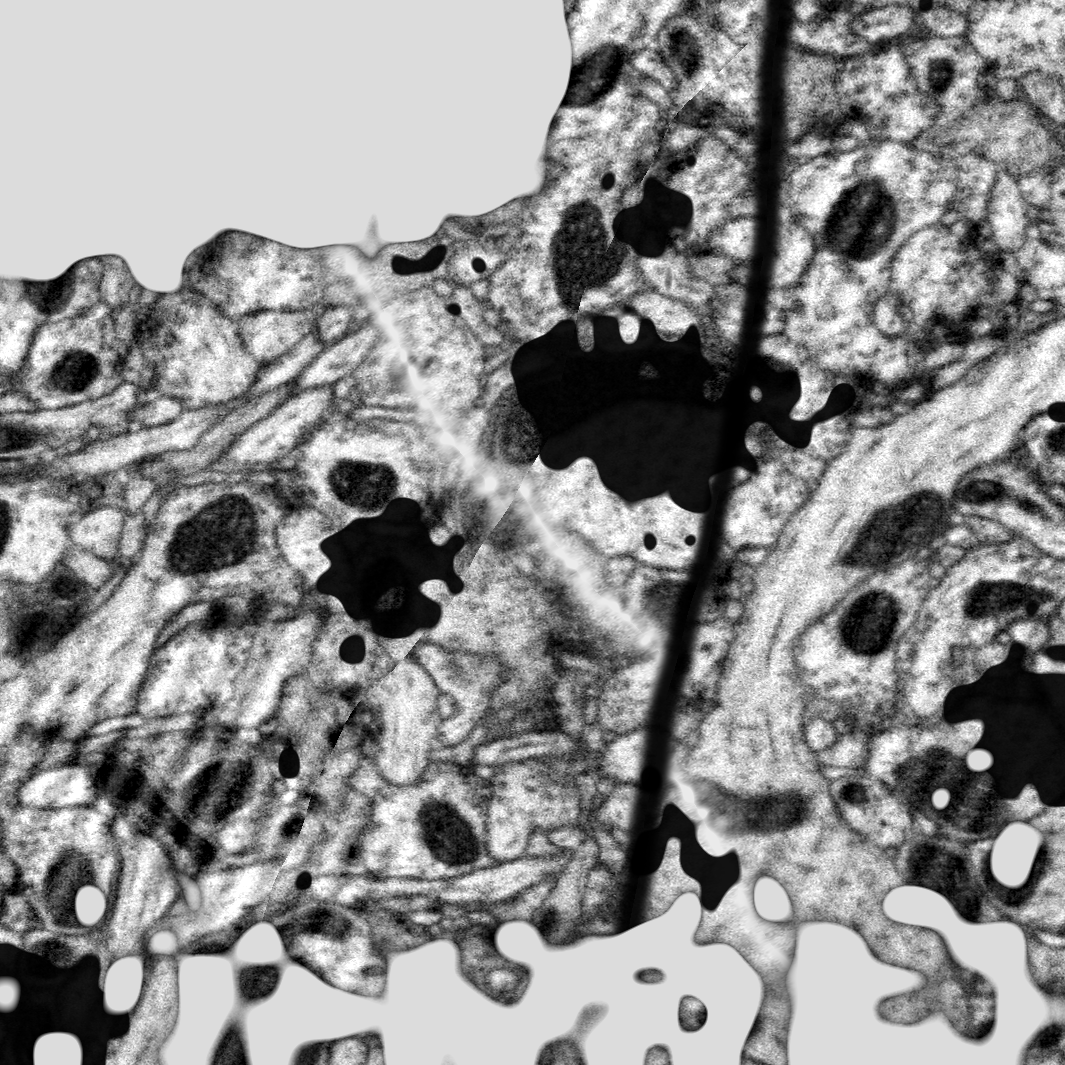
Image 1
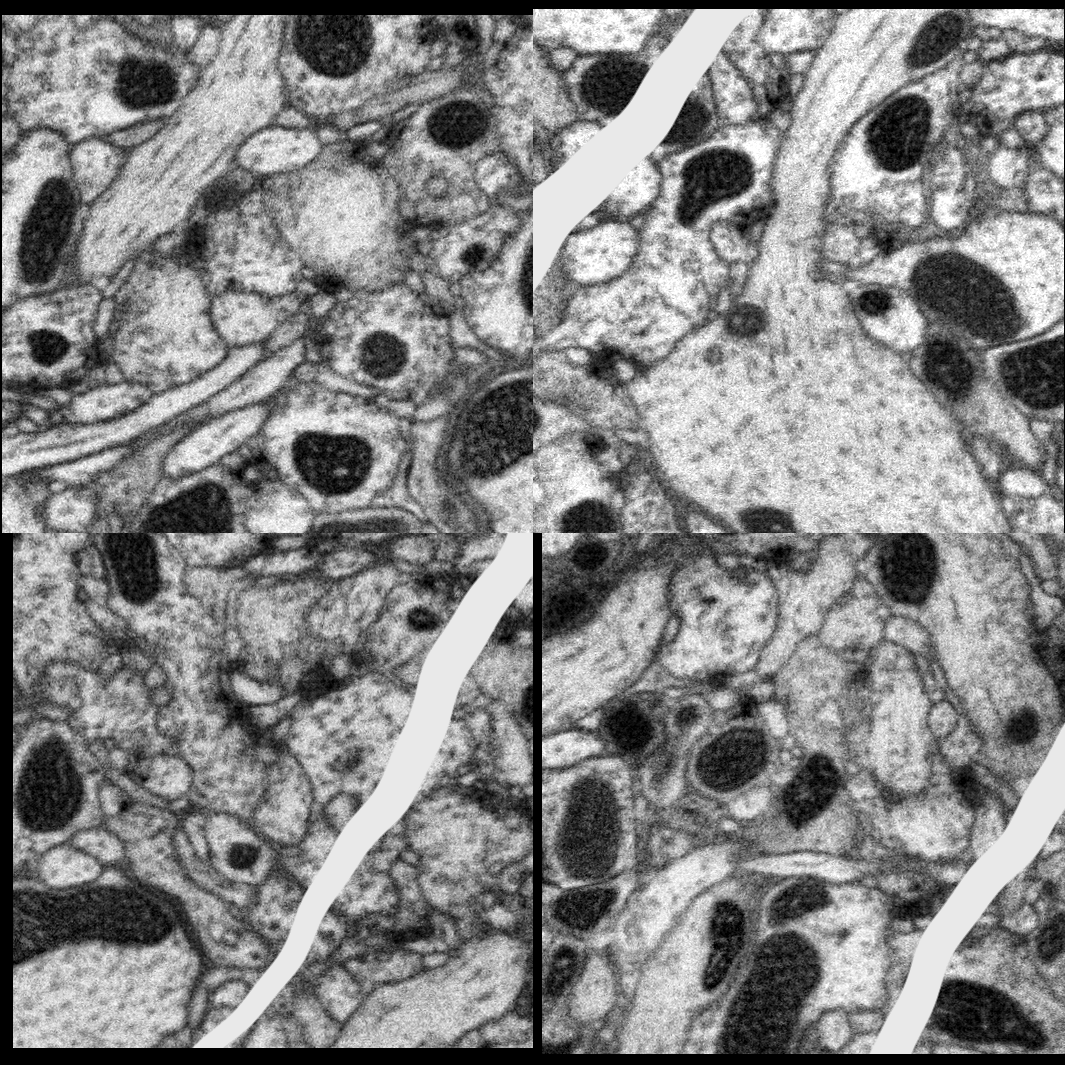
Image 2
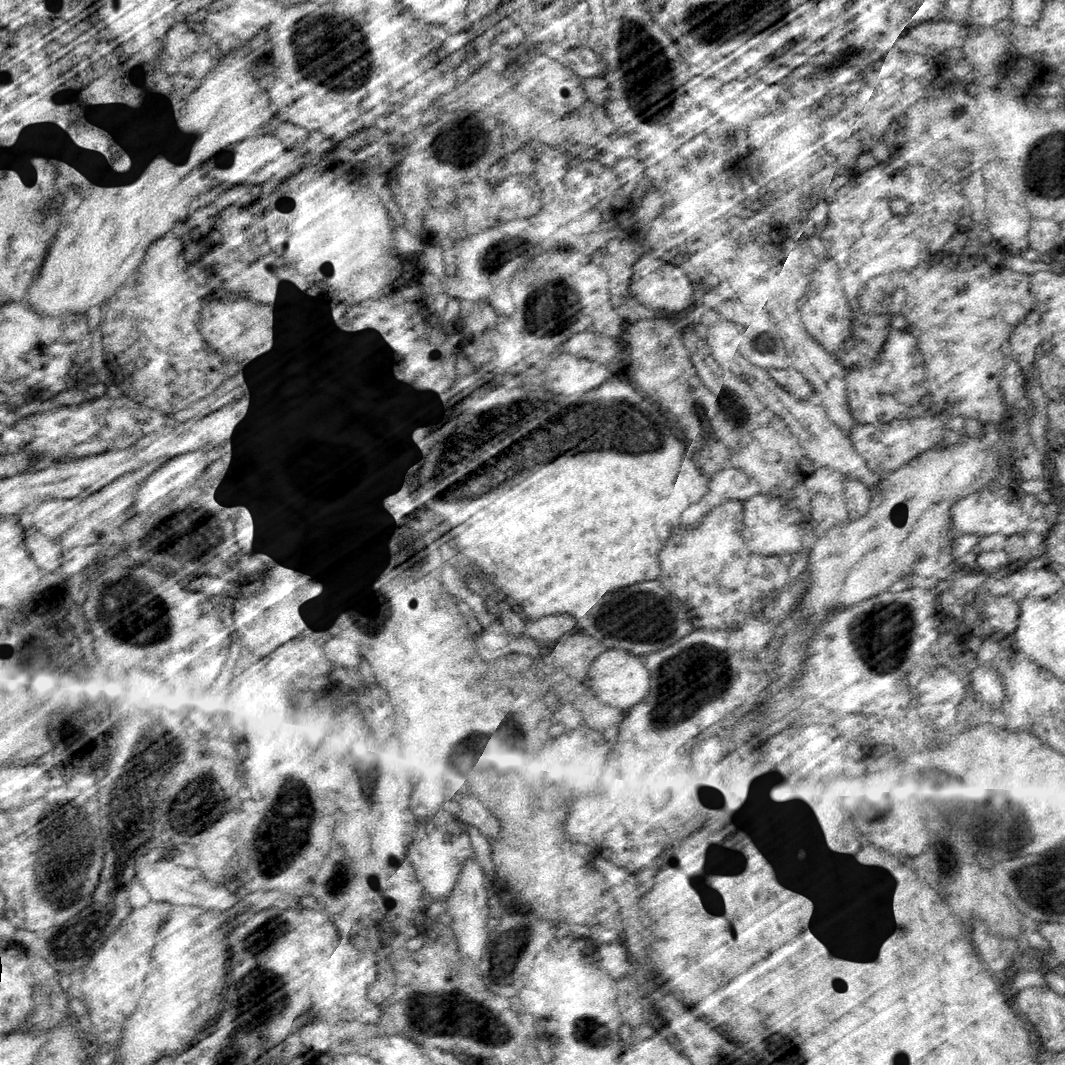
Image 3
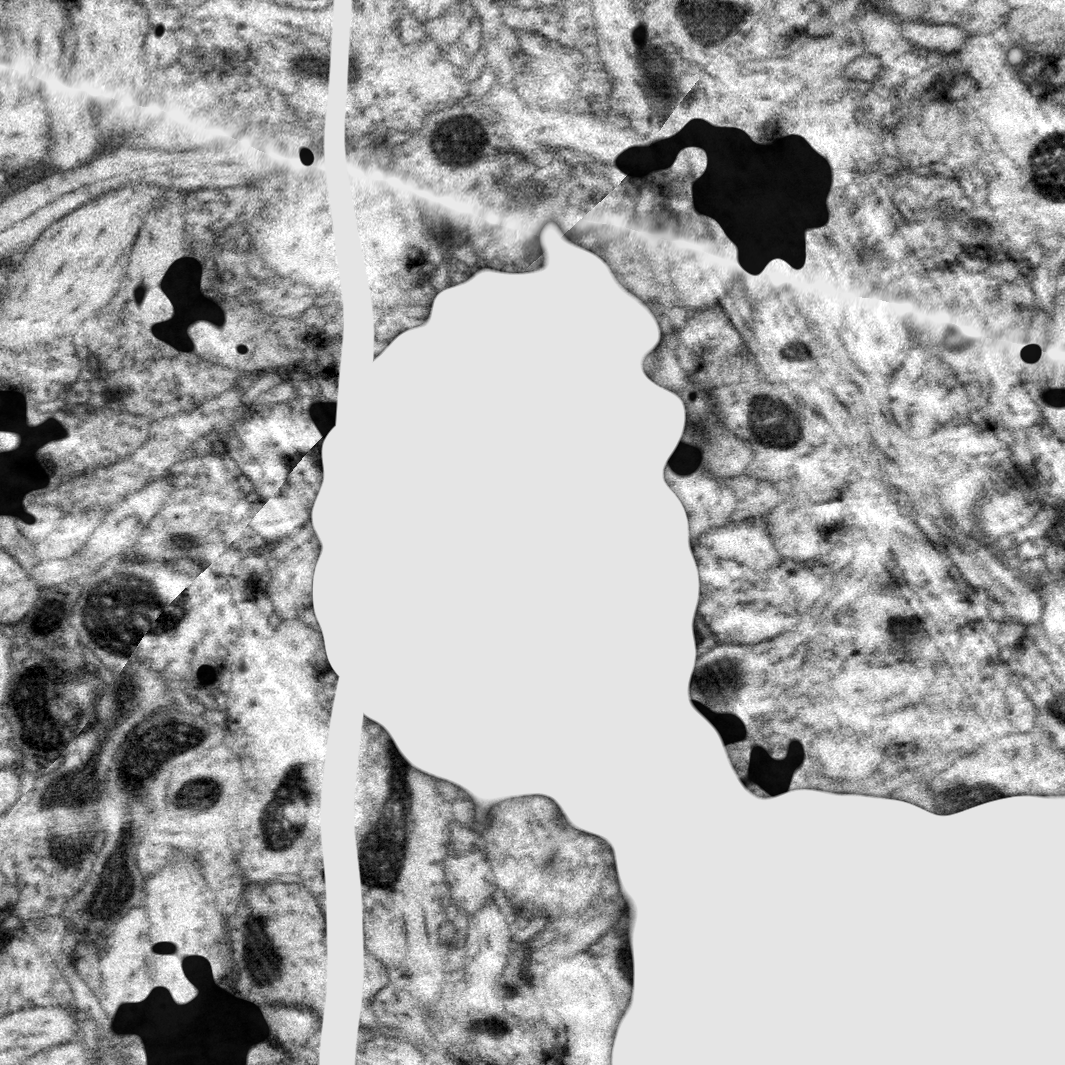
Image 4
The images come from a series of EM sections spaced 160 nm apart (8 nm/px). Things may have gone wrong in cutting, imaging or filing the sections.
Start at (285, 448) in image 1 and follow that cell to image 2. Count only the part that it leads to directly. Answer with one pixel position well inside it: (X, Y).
(203, 447)

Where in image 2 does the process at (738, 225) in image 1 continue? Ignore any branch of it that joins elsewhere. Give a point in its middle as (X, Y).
(170, 776)

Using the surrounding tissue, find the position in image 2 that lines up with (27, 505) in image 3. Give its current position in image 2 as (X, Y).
(30, 498)

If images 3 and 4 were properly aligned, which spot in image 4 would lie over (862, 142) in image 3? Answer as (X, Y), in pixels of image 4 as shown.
(872, 140)

